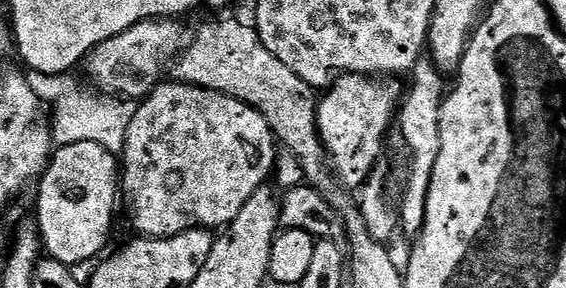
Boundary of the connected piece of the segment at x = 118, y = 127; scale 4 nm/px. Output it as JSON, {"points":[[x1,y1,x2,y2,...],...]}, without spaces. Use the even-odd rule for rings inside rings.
{"points":[[30,71,28,75,34,92,43,101,49,101,52,104,53,146,55,148,67,147,68,145,76,145,80,141,92,141,96,145,104,145,104,149,109,151,121,152,126,140,126,130,134,116,127,100,112,95,103,95,94,89,85,91,73,79,74,77,70,73,45,75,39,71],[52,102,54,102,54,107]]}

